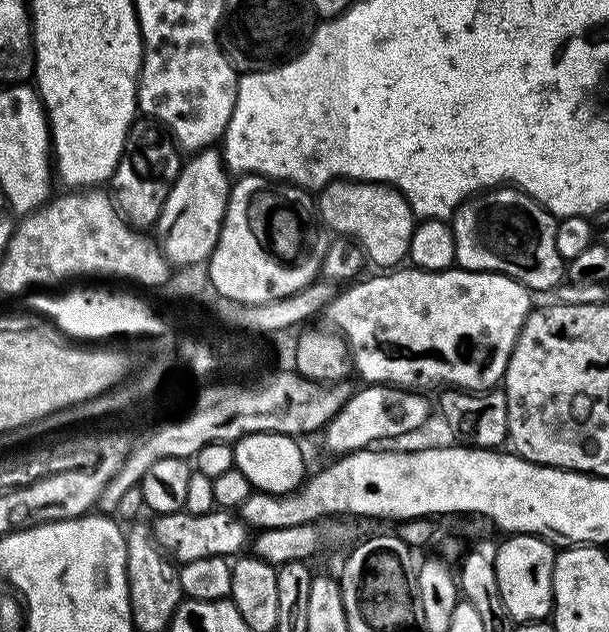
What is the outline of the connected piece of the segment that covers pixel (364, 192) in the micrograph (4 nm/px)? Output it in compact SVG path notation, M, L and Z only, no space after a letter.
M335 180L323 186L317 195L316 214L327 231L335 230L335 235L354 239L378 268L398 268L407 261L416 215L397 188L380 182Z

